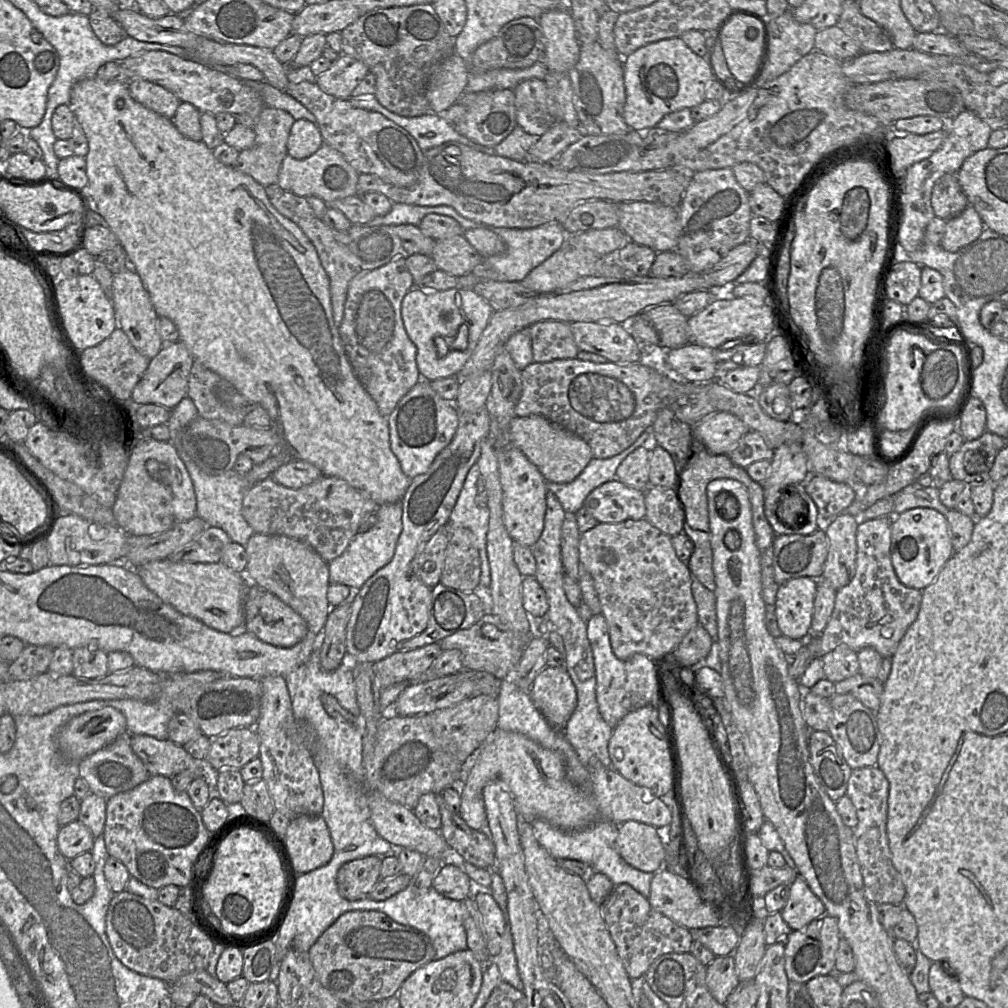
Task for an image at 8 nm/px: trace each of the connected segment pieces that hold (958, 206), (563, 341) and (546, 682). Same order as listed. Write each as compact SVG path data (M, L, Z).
M957 173L945 174L935 182L931 205L935 216L945 221L955 218L969 205Z
M556 320L536 322L530 326L533 362L544 363L576 358L577 347L570 323Z
M545 667L535 677L529 696L548 723L562 729L577 706L576 687L564 667Z

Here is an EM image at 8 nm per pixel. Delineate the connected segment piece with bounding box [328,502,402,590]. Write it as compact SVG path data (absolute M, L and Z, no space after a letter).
M401 502L379 505L375 514L377 523L366 532L358 532L344 552L328 562L330 584L344 584L359 590L370 577L393 558L398 538L402 532Z

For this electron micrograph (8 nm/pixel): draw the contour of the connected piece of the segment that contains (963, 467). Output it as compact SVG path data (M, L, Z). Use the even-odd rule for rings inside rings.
M985 431L979 438L964 440L961 447L949 455L949 469L951 478L961 480L967 485L979 483L987 479L991 467L993 466L997 453L1007 444L1007 439L989 431Z

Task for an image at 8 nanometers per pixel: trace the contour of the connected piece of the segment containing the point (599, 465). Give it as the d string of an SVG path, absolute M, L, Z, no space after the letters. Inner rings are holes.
M650 430L644 431L637 440L623 452L611 458L592 458L584 470L569 483L547 483L548 491L552 492L561 503L566 513L576 513L586 497L602 484L616 479L616 470L620 463L634 450L652 444Z

